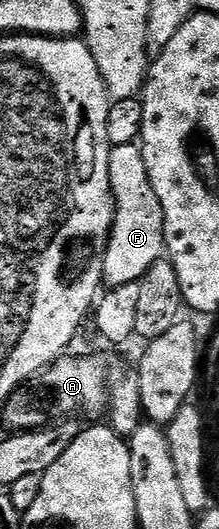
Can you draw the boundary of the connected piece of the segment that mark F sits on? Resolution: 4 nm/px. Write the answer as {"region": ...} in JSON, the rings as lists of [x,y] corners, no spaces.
{"region":[[[130,143],[112,147],[109,157],[111,192],[115,198],[115,220],[107,242],[103,281],[108,288],[138,283],[139,278],[164,254],[163,210],[153,193],[149,173],[145,169],[142,146]]]}

